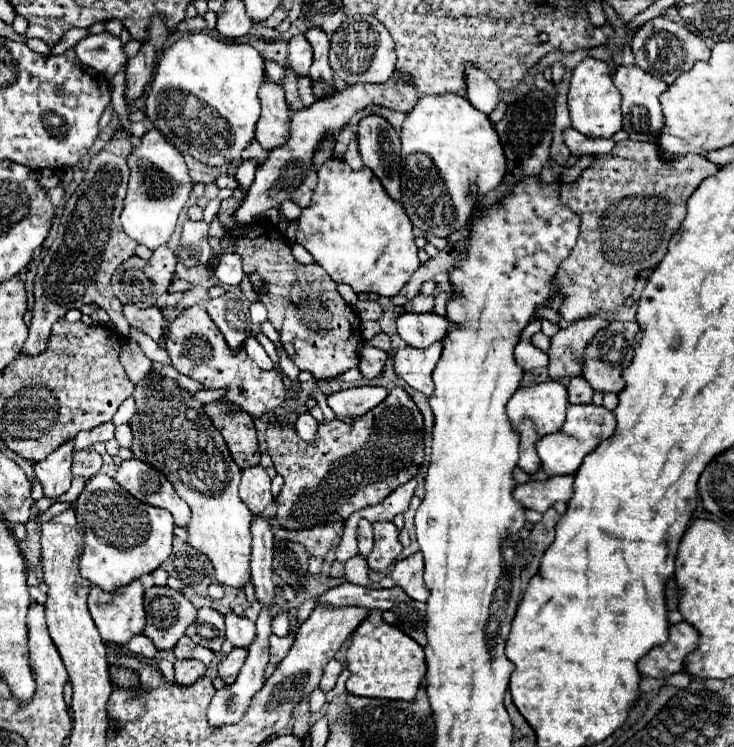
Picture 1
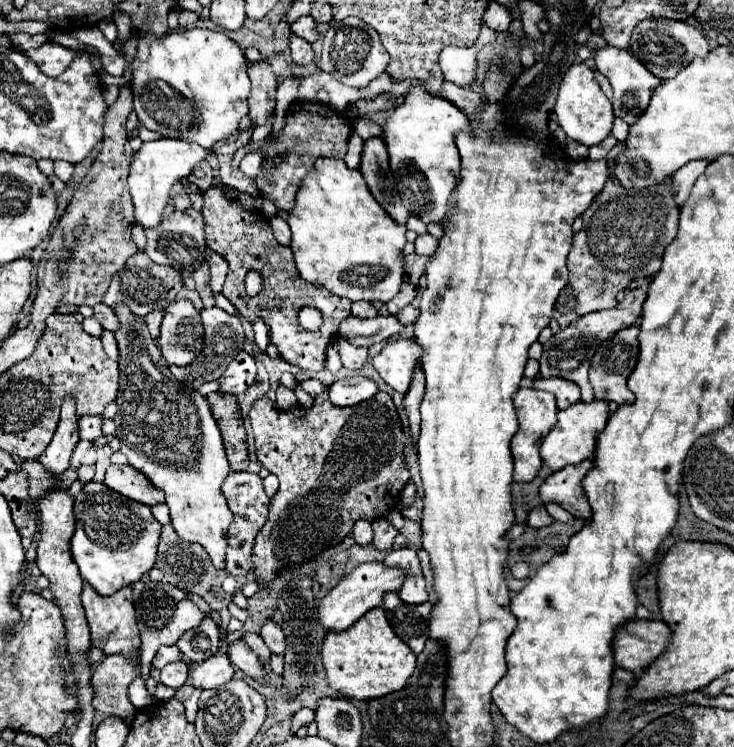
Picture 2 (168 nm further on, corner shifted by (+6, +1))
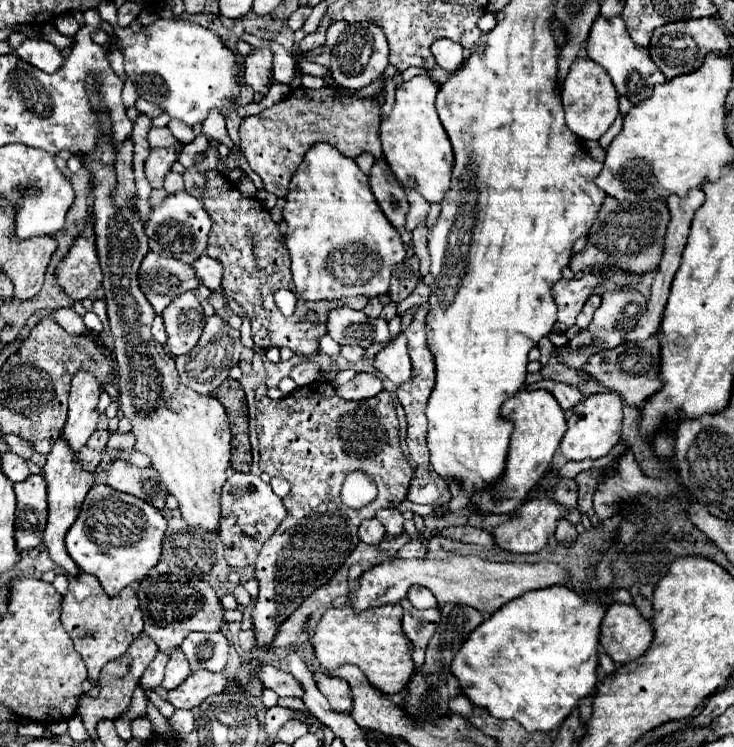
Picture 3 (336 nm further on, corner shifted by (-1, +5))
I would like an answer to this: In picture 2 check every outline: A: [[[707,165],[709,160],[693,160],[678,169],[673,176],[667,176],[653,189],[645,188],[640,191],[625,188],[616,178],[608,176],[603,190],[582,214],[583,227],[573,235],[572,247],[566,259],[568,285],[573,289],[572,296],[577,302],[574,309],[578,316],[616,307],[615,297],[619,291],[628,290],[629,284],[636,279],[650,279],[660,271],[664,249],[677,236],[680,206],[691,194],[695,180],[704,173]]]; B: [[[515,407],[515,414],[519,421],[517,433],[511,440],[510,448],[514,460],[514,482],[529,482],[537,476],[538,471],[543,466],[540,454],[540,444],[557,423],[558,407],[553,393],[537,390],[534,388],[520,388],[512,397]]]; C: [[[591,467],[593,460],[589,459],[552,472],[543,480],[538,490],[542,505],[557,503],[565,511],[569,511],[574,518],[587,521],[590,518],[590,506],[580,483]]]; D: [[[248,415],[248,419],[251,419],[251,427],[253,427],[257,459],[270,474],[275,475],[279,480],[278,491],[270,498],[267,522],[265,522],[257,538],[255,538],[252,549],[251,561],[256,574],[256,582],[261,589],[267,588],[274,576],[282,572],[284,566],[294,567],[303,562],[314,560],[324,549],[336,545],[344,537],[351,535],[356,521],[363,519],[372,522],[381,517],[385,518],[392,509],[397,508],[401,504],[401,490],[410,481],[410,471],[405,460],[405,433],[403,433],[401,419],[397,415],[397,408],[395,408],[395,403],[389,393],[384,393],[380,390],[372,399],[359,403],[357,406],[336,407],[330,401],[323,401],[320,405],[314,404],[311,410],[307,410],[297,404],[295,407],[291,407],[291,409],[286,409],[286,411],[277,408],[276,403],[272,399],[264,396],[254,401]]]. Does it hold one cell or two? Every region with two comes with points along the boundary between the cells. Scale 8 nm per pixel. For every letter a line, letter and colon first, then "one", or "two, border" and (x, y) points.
A: two, border (673, 176), (673, 198), (679, 206)
B: one
C: one
D: one

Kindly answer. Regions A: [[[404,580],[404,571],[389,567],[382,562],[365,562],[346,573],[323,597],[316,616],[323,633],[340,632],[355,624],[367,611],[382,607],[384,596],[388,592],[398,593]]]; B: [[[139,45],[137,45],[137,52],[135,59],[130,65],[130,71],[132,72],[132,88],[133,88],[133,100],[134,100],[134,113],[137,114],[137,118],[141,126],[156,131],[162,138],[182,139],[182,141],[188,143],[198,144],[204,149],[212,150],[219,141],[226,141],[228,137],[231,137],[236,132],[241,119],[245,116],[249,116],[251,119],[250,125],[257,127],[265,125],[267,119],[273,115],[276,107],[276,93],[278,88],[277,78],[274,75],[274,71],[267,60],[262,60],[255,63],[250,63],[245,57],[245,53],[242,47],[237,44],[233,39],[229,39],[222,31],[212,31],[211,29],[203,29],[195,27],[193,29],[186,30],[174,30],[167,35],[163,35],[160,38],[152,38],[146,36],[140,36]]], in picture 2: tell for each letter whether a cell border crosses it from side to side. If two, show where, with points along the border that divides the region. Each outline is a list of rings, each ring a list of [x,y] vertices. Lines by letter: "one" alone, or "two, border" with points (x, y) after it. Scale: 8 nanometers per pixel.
A: one
B: two, border (251, 63), (247, 67), (248, 79), (251, 85), (247, 100), (248, 114)

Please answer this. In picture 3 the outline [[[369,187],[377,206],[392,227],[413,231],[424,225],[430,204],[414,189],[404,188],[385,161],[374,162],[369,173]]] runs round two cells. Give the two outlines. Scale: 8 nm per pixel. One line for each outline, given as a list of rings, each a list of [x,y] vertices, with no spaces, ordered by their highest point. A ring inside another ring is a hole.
[[[385,161],[374,162],[369,173],[369,187],[385,219],[400,231],[406,221],[409,201],[405,188],[395,178]]]
[[[405,188],[405,192],[409,201],[409,211],[403,227],[406,228],[405,231],[412,232],[416,227],[426,223],[431,203],[427,203],[414,189]]]

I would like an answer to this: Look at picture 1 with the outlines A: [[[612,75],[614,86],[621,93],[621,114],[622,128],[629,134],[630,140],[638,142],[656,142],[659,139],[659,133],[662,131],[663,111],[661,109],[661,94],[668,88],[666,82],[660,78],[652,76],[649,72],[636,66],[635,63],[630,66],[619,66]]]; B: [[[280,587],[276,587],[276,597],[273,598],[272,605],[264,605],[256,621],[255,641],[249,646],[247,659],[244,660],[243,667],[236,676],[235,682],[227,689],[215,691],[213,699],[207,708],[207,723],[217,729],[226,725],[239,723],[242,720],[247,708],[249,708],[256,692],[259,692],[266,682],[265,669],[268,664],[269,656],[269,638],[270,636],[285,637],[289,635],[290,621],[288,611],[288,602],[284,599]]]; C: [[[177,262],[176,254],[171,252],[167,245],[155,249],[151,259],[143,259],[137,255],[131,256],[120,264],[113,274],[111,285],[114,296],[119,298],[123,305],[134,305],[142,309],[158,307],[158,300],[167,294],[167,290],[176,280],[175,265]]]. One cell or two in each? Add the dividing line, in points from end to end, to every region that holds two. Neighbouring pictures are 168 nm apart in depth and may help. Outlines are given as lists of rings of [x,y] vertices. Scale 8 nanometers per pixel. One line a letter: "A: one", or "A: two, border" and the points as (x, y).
A: one
B: two, border (286, 611), (280, 610), (271, 619), (270, 629), (272, 634)
C: one

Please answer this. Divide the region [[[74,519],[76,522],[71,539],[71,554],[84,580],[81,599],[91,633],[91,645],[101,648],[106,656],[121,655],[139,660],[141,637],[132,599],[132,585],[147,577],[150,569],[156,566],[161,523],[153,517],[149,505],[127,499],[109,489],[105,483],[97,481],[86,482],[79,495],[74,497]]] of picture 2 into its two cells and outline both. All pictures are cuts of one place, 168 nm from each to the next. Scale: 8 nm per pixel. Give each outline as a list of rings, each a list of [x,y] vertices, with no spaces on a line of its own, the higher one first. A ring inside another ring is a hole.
[[[88,481],[74,497],[74,519],[73,561],[84,582],[102,596],[114,595],[119,589],[132,586],[156,566],[162,527],[149,505],[127,499],[105,483]]]
[[[84,582],[81,592],[82,605],[91,633],[91,645],[99,647],[108,655],[121,655],[139,660],[141,637],[138,630],[136,610],[132,599],[132,586],[126,586],[114,595],[102,596]]]

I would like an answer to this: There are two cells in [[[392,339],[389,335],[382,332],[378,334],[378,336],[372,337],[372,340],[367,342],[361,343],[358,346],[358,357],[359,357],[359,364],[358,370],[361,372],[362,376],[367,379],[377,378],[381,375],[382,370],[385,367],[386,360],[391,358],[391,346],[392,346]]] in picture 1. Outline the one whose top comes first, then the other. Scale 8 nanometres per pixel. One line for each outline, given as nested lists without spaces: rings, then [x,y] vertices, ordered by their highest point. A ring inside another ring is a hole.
[[[382,332],[378,336],[372,337],[372,340],[367,341],[370,346],[375,346],[376,348],[384,349],[385,352],[391,354],[392,339],[389,335]]]
[[[368,342],[358,346],[359,364],[358,370],[367,379],[377,378],[385,367],[386,360],[391,358],[384,349],[370,346]]]

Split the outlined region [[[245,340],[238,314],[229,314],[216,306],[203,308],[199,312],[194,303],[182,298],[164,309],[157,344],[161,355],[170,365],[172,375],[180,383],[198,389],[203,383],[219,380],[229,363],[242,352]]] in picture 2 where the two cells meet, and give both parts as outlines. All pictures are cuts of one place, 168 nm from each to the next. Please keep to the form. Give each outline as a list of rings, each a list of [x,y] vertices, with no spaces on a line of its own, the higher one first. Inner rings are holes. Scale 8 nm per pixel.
[[[182,298],[164,309],[157,344],[170,366],[188,367],[199,361],[203,352],[204,327],[194,303]]]
[[[220,307],[203,308],[200,311],[202,317],[202,327],[204,327],[204,344],[202,356],[188,367],[170,366],[173,376],[180,383],[198,389],[203,383],[215,381],[225,373],[229,363],[242,352],[245,344],[245,331],[238,314],[229,314]]]

